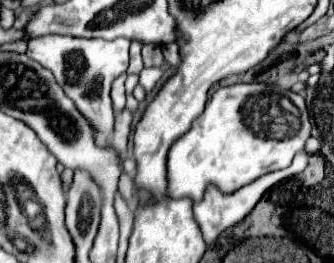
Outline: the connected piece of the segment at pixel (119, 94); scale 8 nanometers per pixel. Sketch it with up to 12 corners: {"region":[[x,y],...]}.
{"region":[[121,74],[111,88],[115,112],[125,108],[125,78]]}

